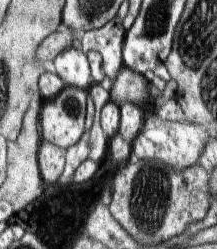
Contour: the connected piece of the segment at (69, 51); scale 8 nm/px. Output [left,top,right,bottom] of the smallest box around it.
[53,46,95,91]

